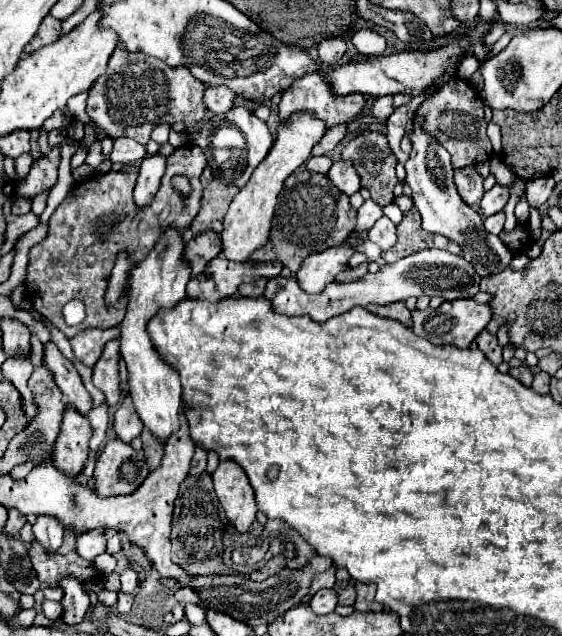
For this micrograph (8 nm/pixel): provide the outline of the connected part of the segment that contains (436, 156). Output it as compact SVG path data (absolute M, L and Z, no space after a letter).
M413 118L411 132L407 132L407 134L413 142L413 150L405 164L405 170L407 170L405 182L413 190L413 202L423 218L423 230L441 234L441 236L457 242L463 248L461 256L465 260L469 260L471 264L475 264L479 276L491 276L491 274L503 272L511 264L513 254L505 248L505 244L501 244L501 242L497 244L495 236L485 234L483 218L461 200L457 186L453 182L453 166L451 166L449 152L441 144L437 144L437 140L433 140L425 132L421 132L417 118Z

